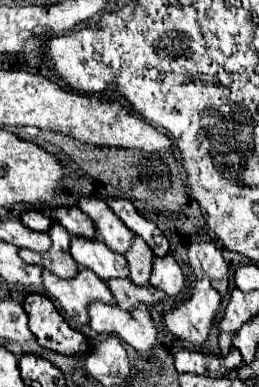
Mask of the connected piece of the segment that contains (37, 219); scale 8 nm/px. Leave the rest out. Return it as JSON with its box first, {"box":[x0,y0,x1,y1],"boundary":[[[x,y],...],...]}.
{"box":[22,212,54,232],"boundary":[[[26,212],[22,216],[22,222],[36,232],[48,232],[48,228],[54,224],[54,220],[50,216],[44,216],[42,212]]]}

